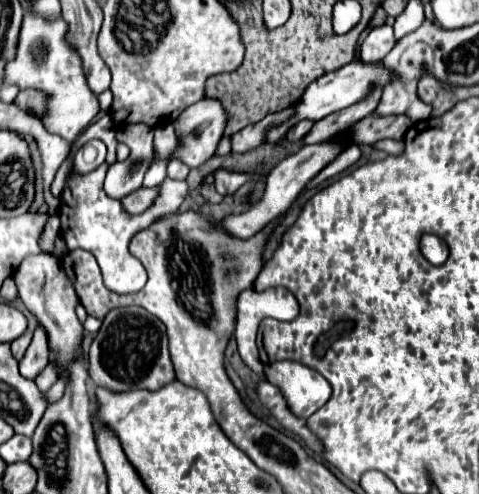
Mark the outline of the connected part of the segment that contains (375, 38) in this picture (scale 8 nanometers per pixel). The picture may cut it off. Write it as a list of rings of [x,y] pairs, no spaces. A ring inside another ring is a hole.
[[[379,26],[375,30],[369,32],[369,36],[365,38],[363,46],[361,46],[361,58],[365,62],[375,62],[381,60],[389,54],[389,50],[395,46],[395,36],[393,36],[393,28],[391,26]]]

